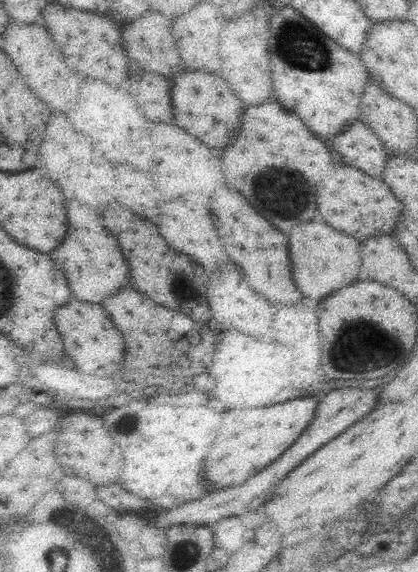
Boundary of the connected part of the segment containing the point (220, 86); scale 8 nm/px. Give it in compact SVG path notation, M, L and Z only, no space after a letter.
M202 70L184 72L184 78L180 78L178 74L169 80L171 109L168 114L177 120L176 123L180 127L188 130L190 136L194 134L196 139L210 146L213 151L221 150L233 141L241 119L241 104L230 86L224 80L220 80L220 76Z

